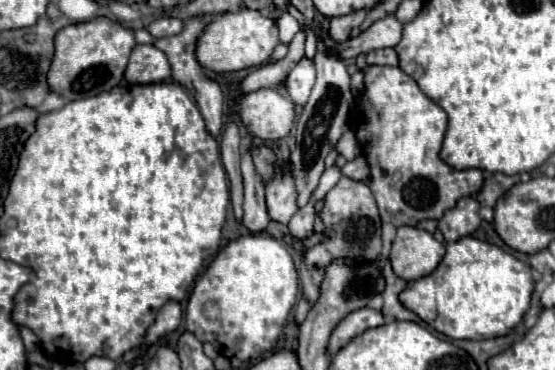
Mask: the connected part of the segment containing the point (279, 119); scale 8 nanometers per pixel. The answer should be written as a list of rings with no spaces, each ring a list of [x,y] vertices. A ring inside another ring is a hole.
[[[263,88],[243,96],[239,116],[251,138],[271,142],[289,134],[295,104],[275,88]]]

